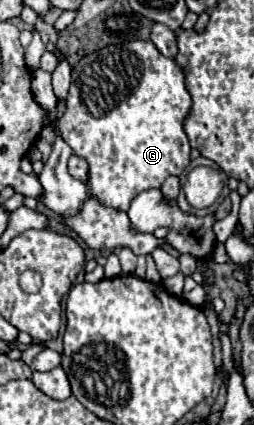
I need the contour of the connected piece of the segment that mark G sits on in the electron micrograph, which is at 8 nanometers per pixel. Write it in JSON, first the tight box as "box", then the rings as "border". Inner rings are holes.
{"box":[58,41,192,211],"border":[[[130,41],[130,43],[124,43],[124,45],[108,45],[104,49],[98,49],[96,53],[84,55],[72,69],[72,85],[70,85],[70,91],[68,91],[68,97],[66,97],[66,111],[60,117],[58,127],[60,127],[60,133],[62,133],[64,141],[74,151],[74,155],[82,157],[88,163],[88,183],[86,183],[88,185],[88,195],[98,199],[104,207],[112,207],[112,209],[118,209],[118,211],[128,211],[128,205],[132,203],[132,199],[140,191],[160,187],[166,177],[180,175],[190,163],[190,141],[188,141],[188,135],[184,133],[184,119],[188,117],[190,109],[192,109],[192,97],[186,89],[184,69],[176,63],[176,59],[164,57],[154,47],[152,41]]]}

